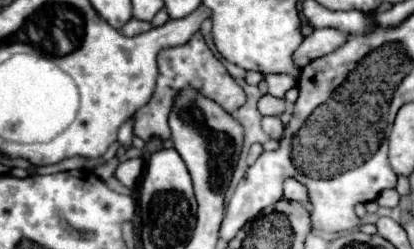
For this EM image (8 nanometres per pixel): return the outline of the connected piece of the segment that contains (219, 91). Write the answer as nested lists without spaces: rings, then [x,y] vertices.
[[[195,33],[191,37],[191,41],[181,45],[181,47],[163,49],[157,55],[157,63],[159,63],[159,77],[157,77],[155,93],[153,93],[151,101],[133,115],[133,121],[135,121],[133,123],[133,133],[137,137],[141,137],[143,141],[149,141],[151,137],[161,137],[161,139],[171,137],[167,117],[169,117],[175,95],[185,87],[193,87],[193,89],[201,91],[205,97],[217,101],[227,113],[235,113],[245,103],[243,89],[233,81],[233,77],[227,73],[223,63],[211,53],[211,49],[205,45],[201,33]]]

